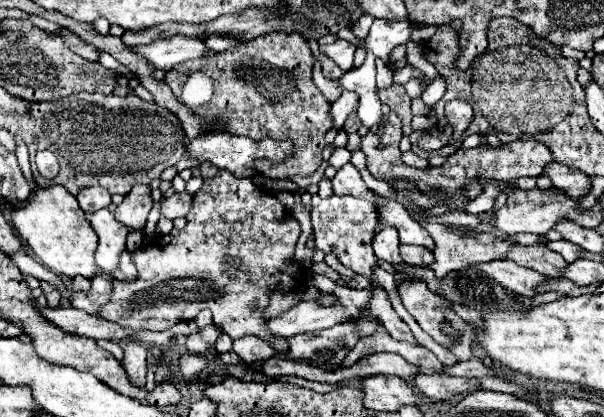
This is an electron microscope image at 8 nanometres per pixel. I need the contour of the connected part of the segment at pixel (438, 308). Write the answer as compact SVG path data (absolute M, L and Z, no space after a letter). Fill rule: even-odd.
M404 280L398 286L398 296L420 328L428 332L438 344L450 348L448 340L444 340L444 334L440 332L440 320L446 320L444 308L448 308L444 300L436 292L430 292L428 286L420 280Z

